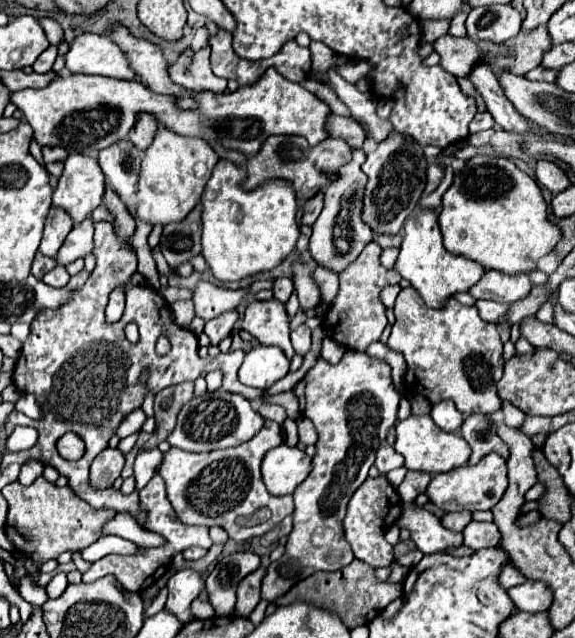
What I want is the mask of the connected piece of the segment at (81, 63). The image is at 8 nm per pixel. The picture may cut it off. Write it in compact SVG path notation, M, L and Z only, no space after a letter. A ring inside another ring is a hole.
M84 33L74 39L70 51L66 53L66 69L72 73L138 81L124 51L110 37L96 33Z

